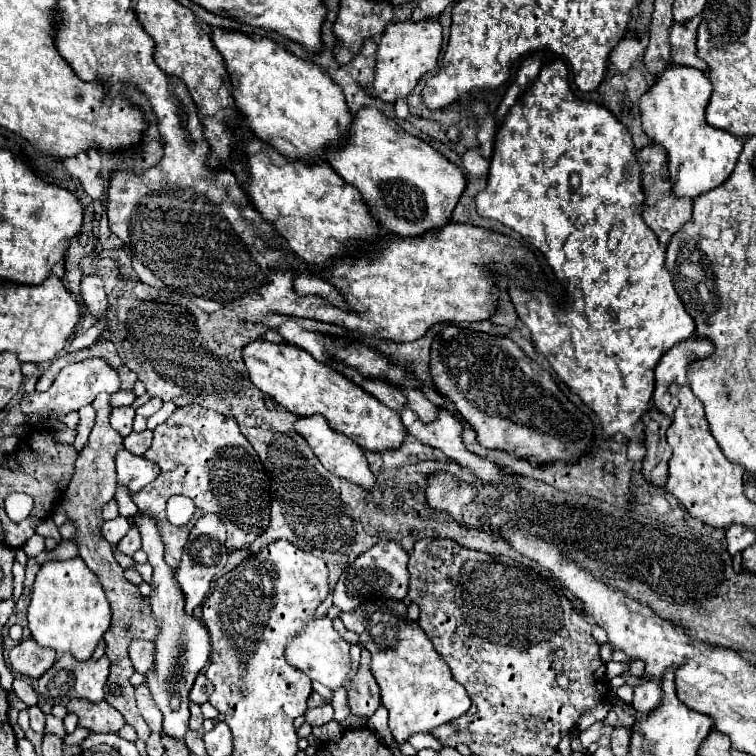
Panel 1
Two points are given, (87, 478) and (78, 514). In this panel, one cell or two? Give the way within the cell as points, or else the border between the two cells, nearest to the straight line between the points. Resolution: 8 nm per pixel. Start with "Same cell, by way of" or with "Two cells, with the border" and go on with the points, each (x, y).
Same cell, by way of (82, 496)

